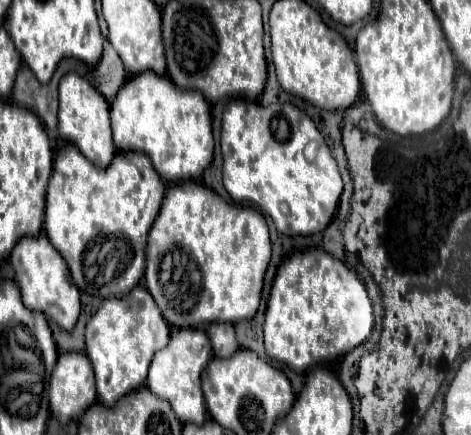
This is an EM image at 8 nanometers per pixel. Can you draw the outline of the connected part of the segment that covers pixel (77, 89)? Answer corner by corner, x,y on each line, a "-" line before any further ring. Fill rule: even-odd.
68,73
62,77
60,81
60,111
58,111
58,135
64,141
74,143
82,155
92,161
96,167
104,169
110,165
114,153
116,153
116,145
112,139
112,131
110,131
110,115
108,115
108,101
104,99
104,95
94,89
88,79
76,75
76,73

